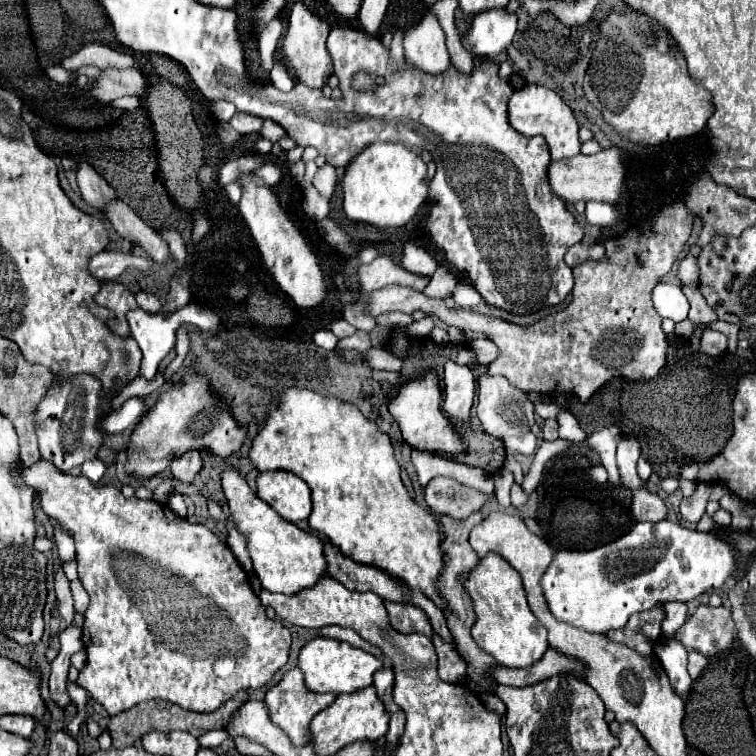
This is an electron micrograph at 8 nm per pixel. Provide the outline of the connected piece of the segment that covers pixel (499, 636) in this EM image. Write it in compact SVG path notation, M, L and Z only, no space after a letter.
M487 555L479 561L479 567L471 571L465 585L473 599L477 615L477 621L471 629L471 637L479 643L479 647L485 653L493 655L503 667L519 669L537 663L549 649L547 629L537 621L533 611L529 609L519 573L503 557Z

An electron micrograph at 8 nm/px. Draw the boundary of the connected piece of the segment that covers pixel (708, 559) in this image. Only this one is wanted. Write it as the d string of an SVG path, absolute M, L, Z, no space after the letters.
M659 521L659 523L637 523L627 535L621 539L607 543L593 551L567 551L561 549L553 557L547 573L541 579L545 599L549 603L551 613L559 621L567 621L579 629L589 633L609 633L625 627L629 617L637 611L653 609L659 603L669 601L691 601L701 593L717 591L727 577L737 571L737 557L733 543L729 539L715 535L714 532L701 532L681 523Z

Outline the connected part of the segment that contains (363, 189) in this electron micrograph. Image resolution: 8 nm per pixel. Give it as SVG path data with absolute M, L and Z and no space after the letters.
M371 143L345 169L341 179L343 211L351 221L375 227L403 227L427 199L427 165L401 143Z

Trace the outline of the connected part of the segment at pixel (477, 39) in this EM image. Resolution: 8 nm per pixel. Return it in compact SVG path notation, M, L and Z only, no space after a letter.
M489 9L473 19L471 31L465 35L463 45L469 53L493 57L511 45L515 31L515 13L509 13L507 9Z

